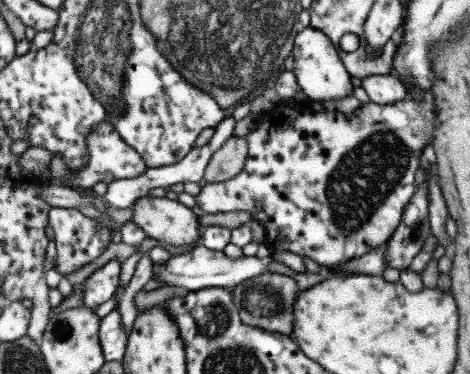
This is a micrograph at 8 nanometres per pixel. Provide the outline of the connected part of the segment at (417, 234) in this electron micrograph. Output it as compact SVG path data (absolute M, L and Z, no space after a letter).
M422 183L404 209L396 232L387 241L385 264L390 268L408 268L413 258L422 250L426 237L431 232L427 184Z

